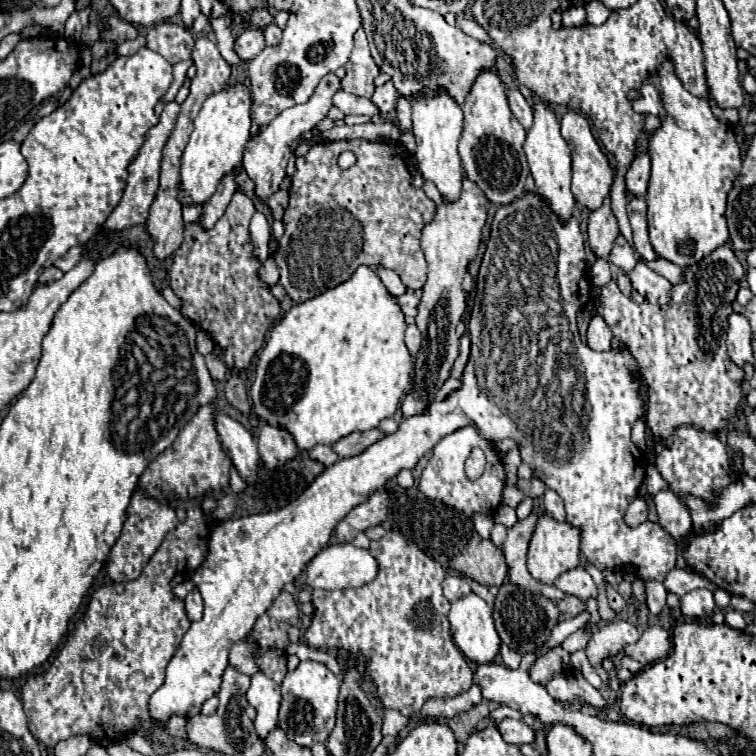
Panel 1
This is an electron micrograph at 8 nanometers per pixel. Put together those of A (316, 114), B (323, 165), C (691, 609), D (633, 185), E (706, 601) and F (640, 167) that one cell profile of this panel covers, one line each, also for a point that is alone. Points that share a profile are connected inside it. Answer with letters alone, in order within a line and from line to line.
A
B
C E
D F

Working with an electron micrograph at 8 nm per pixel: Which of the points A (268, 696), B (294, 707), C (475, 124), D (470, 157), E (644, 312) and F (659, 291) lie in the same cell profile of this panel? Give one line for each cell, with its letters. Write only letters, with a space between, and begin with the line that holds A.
A
B
C D
E
F

